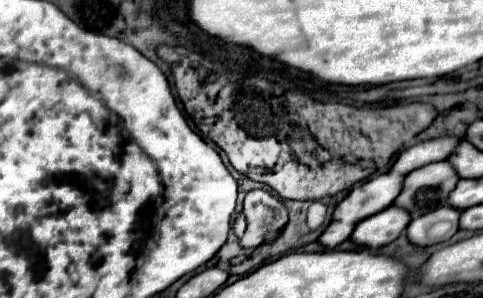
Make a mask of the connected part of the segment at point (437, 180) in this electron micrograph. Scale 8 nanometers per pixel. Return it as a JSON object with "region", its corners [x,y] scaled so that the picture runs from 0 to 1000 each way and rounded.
{"region":[[[923,537],[874,557],[870,570],[853,570],[853,584],[836,597],[832,644],[824,651],[816,685],[845,705],[853,732],[865,732],[882,711],[923,691],[928,651],[940,638],[948,604],[948,584]]]}

